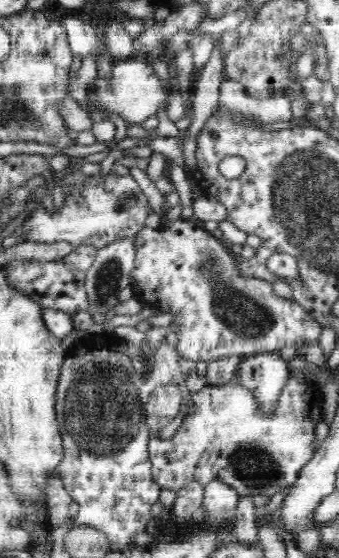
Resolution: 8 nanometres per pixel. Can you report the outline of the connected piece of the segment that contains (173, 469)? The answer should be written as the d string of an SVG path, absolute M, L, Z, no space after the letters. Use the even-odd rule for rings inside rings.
M293 372L289 377L279 400L277 410L272 413L260 412L254 395L240 384L238 374L224 386L206 386L192 394L187 416L180 430L170 440L153 438L149 445L149 458L152 464L153 480L163 489L179 491L189 482L206 485L219 481L232 486L241 496L273 497L278 492L292 488L299 478L302 466L315 454L316 426L323 419L322 388L307 381L302 375Z

